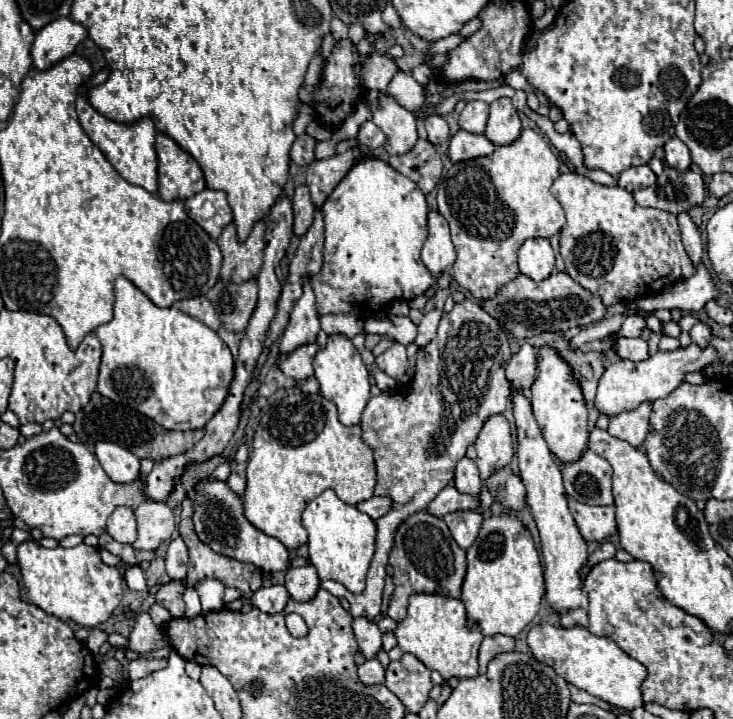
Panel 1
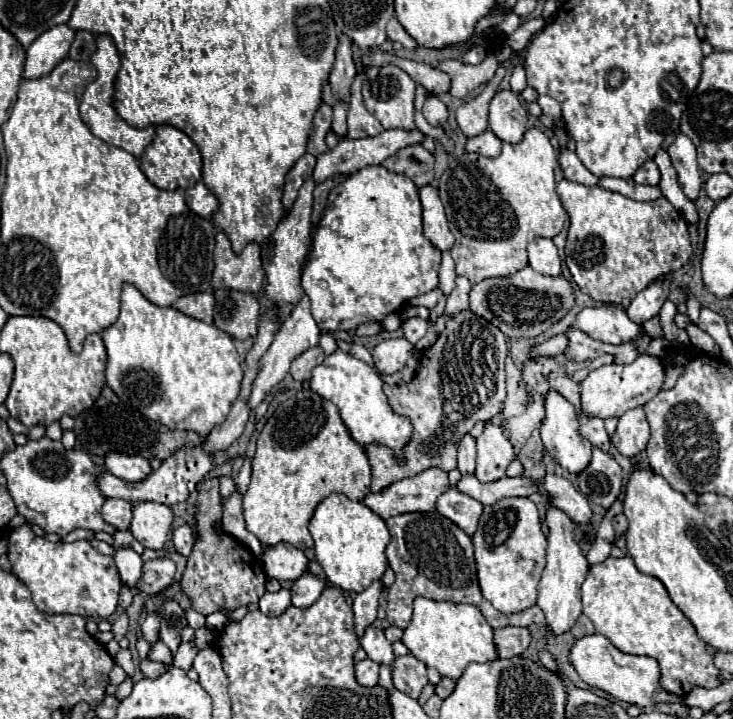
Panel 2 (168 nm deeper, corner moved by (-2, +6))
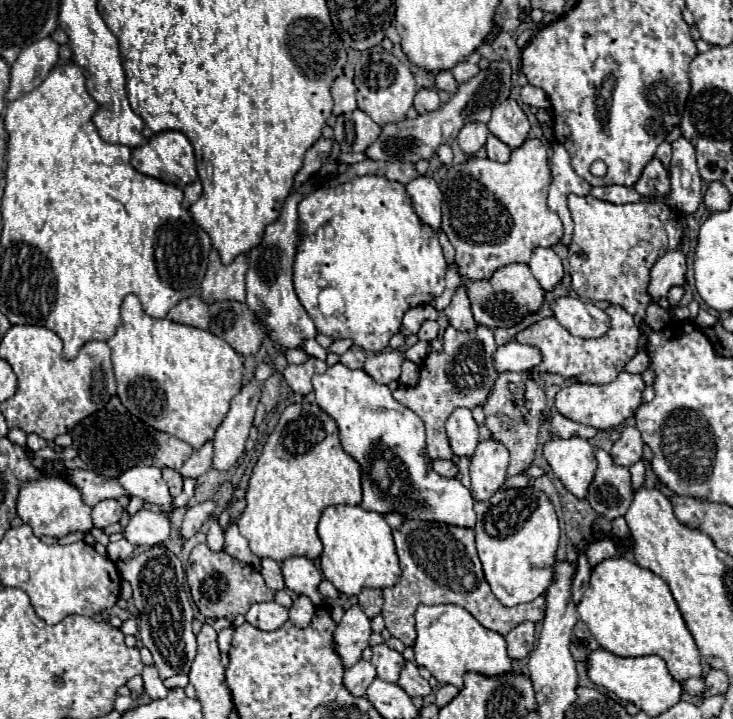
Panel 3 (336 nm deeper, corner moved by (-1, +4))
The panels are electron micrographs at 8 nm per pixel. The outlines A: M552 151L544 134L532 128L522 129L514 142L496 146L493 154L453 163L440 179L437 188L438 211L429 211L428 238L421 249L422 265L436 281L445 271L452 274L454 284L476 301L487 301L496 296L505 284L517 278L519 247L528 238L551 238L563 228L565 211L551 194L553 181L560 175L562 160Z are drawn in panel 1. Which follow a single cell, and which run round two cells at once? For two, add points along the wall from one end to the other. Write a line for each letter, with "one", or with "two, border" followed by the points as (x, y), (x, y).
A: two, border (438, 211), (448, 224), (450, 239), (455, 252), (455, 258), (449, 272)

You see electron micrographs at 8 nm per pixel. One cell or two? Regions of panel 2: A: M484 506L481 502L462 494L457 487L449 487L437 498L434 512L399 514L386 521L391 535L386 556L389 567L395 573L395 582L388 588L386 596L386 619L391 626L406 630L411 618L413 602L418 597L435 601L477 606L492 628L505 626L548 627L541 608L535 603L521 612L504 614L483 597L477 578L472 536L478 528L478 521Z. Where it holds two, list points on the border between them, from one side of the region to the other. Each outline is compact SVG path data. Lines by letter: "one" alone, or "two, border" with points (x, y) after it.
A: two, border (435, 511), (456, 523), (471, 537)

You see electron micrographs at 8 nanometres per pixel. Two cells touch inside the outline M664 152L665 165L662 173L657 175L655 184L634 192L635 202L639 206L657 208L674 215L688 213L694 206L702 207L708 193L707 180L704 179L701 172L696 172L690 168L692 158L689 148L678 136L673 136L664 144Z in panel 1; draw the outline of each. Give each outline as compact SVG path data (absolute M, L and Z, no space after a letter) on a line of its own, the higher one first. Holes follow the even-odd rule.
M678 136L667 140L667 143L664 144L664 152L664 163L671 168L683 171L692 165L689 148Z
M665 164L655 184L636 190L634 197L639 206L679 215L694 206L702 207L707 193L707 180L701 172L690 167L679 171Z

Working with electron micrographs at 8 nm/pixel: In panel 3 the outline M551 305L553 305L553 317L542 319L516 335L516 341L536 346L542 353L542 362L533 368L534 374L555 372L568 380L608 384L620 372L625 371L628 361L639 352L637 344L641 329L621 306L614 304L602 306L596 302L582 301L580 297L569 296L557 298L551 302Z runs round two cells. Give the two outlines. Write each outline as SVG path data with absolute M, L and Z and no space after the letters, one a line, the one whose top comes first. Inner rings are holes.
M562 297L551 302L553 317L568 333L581 339L602 338L610 329L610 316L604 306L582 301L580 297Z
M611 304L604 306L604 309L610 316L610 329L602 338L578 338L568 333L568 330L554 317L542 319L524 331L520 331L516 335L516 341L536 346L542 353L542 362L533 368L534 374L555 372L568 380L590 384L608 384L620 372L625 371L628 361L639 352L637 344L641 329L636 326L632 316L621 306Z

